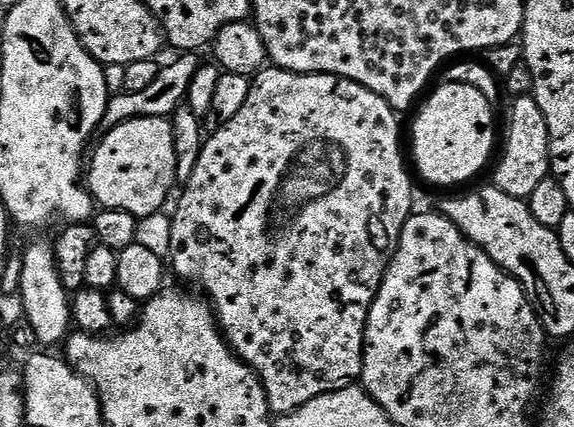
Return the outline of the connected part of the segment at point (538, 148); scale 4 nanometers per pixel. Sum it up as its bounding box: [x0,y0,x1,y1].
[493,96,550,199]

